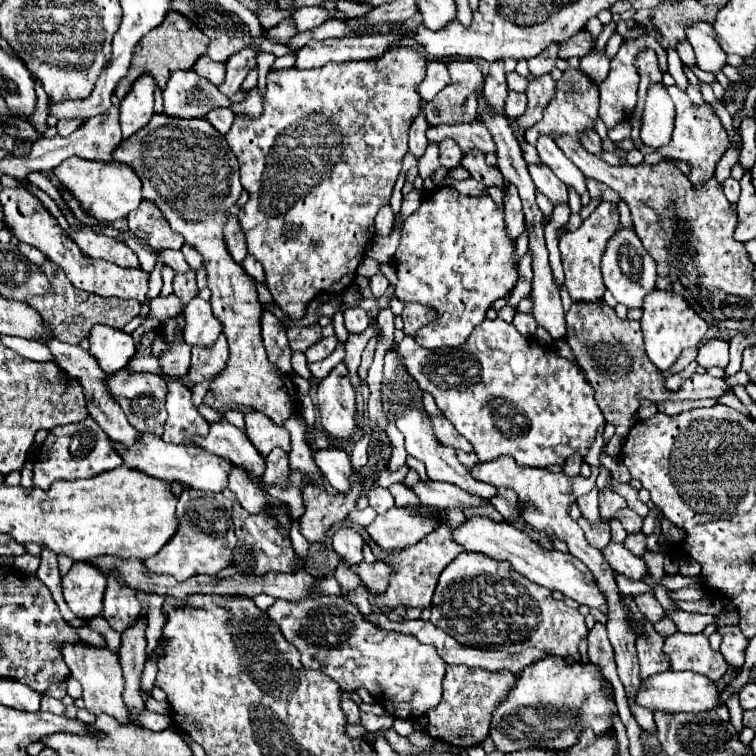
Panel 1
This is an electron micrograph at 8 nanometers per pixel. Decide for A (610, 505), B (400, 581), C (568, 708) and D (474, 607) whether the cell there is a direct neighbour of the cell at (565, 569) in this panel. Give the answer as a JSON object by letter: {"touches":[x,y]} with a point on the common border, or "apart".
{"A":"apart","B":{"touches":[454,540]},"C":"apart","D":{"touches":[513,569]}}

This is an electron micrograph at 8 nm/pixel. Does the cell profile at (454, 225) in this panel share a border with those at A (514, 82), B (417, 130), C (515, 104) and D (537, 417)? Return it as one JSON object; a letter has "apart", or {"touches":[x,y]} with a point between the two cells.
{"A":"apart","B":"apart","C":"apart","D":{"touches":[448,347]}}

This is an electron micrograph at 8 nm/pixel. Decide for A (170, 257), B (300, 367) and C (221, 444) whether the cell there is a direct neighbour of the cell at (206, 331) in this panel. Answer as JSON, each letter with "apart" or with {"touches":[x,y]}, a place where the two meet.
{"A":"apart","B":"apart","C":"apart"}

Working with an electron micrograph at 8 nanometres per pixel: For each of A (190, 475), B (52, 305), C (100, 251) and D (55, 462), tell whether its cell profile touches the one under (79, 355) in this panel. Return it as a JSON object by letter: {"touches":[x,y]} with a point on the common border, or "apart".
{"A":{"touches":[123,443]},"B":{"touches":[66,342]},"C":"apart","D":{"touches":[100,427]}}

